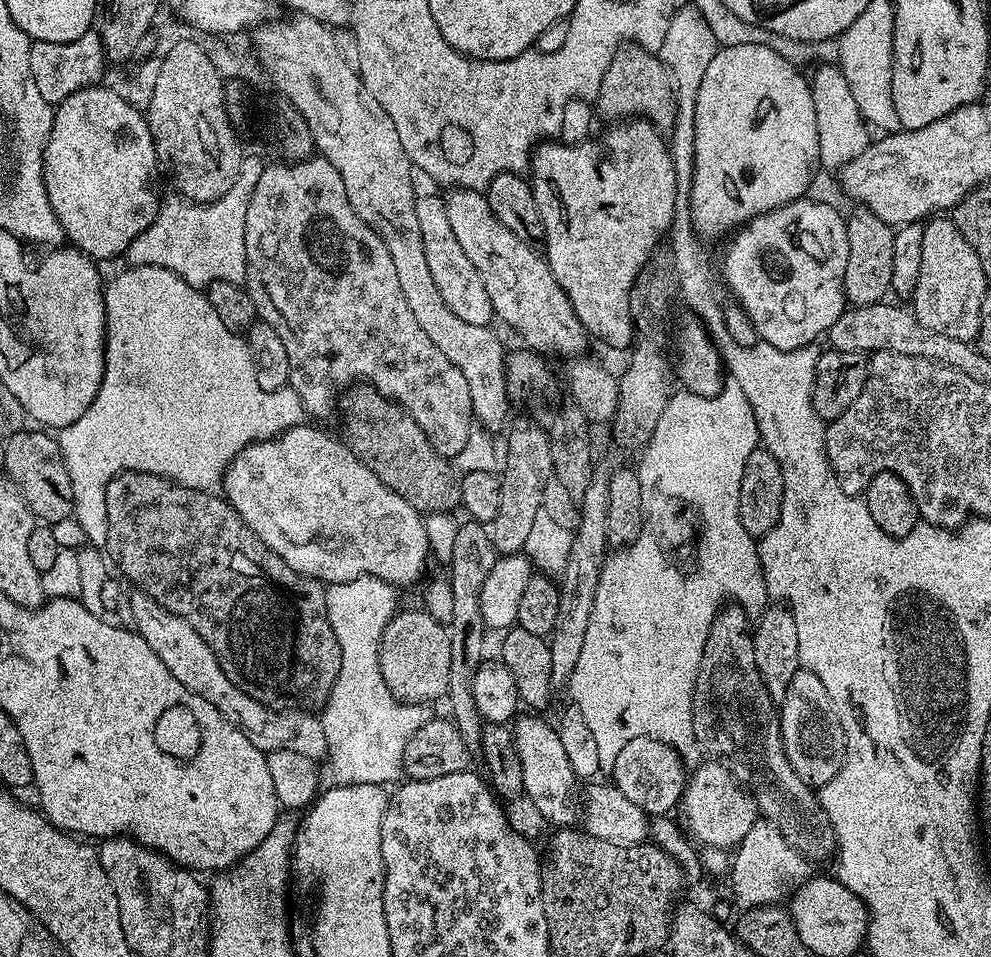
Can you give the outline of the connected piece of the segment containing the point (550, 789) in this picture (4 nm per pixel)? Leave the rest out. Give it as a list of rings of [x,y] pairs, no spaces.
[[[517,715],[511,729],[513,742],[516,744],[520,759],[523,795],[536,807],[536,812],[553,826],[572,826],[578,820],[578,804],[572,801],[572,787],[578,784],[578,777],[570,766],[562,742],[559,741],[557,729],[546,721],[539,720],[539,715]]]

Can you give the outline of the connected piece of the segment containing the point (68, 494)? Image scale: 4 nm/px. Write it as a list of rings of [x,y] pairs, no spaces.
[[[44,430],[28,431],[18,431],[3,441],[2,471],[16,485],[37,521],[51,526],[73,515],[74,490],[70,488],[70,473],[66,470],[66,462],[60,453],[60,442],[56,436]]]

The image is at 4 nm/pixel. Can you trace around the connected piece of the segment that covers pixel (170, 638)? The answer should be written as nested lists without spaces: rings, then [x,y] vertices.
[[[133,591],[129,598],[132,604],[132,621],[135,631],[154,650],[154,654],[162,659],[170,674],[186,686],[191,693],[198,694],[206,702],[210,702],[220,713],[223,712],[224,702],[228,696],[228,684],[230,680],[222,670],[210,646],[203,641],[202,636],[185,619],[166,610],[160,603],[155,602],[145,592]]]

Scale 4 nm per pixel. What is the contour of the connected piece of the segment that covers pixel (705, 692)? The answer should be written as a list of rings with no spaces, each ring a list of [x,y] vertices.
[[[725,606],[714,618],[710,634],[706,638],[706,650],[702,650],[702,666],[692,695],[692,713],[694,714],[694,734],[701,749],[713,757],[719,758],[734,773],[743,787],[756,799],[756,811],[767,823],[774,825],[791,844],[809,861],[816,862],[823,856],[831,857],[835,853],[836,835],[832,823],[820,804],[820,797],[790,766],[784,753],[784,743],[780,737],[780,717],[777,705],[766,690],[754,662],[754,628],[750,617],[739,606]]]

